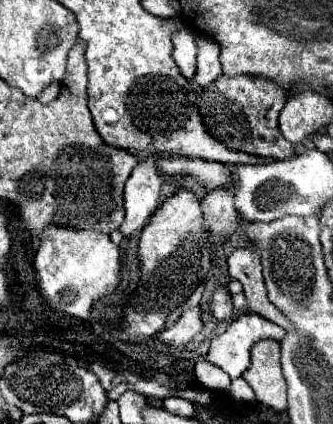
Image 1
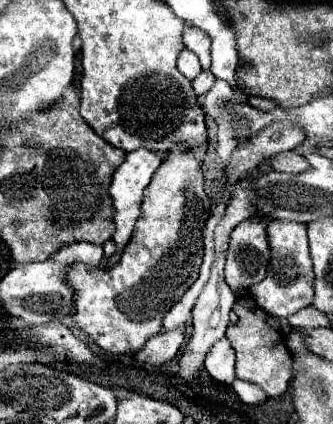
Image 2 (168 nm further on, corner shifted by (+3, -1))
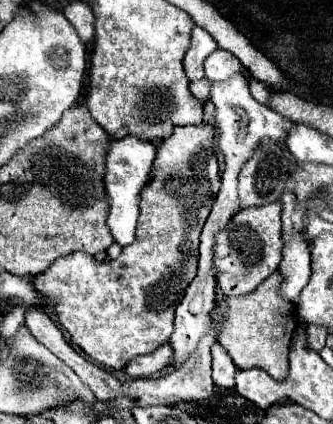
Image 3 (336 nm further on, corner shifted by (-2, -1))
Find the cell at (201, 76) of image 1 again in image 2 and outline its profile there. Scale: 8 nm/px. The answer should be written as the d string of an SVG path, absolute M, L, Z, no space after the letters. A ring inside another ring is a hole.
M201 72L201 74L193 80L193 90L195 90L195 94L201 96L201 94L209 92L209 88L213 86L213 80L215 80L215 76L213 76L211 72Z

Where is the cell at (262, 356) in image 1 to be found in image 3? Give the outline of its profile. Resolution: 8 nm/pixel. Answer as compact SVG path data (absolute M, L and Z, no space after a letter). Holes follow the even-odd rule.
M274 272L274 276L268 276L250 296L226 298L216 310L216 314L222 316L216 342L230 354L234 364L238 368L262 368L276 380L288 374L288 346L298 326L296 306L278 292L280 284L282 276Z

